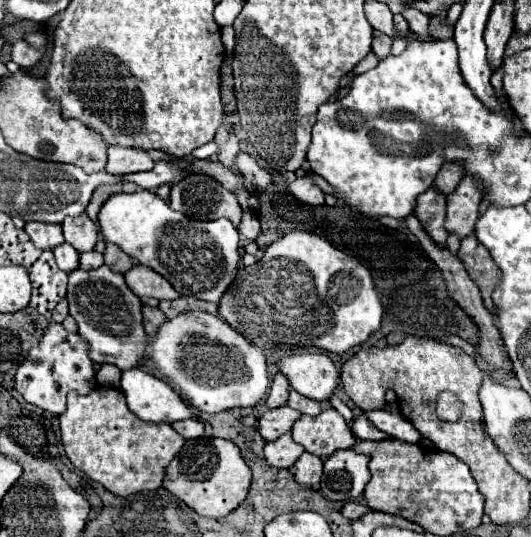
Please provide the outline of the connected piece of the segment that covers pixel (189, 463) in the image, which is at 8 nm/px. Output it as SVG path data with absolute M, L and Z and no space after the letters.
M207 437L185 441L181 451L169 463L163 479L163 487L177 499L195 509L199 515L215 519L225 517L243 503L249 483L251 469L245 465L239 449L231 441L215 437L211 437L211 443Z

